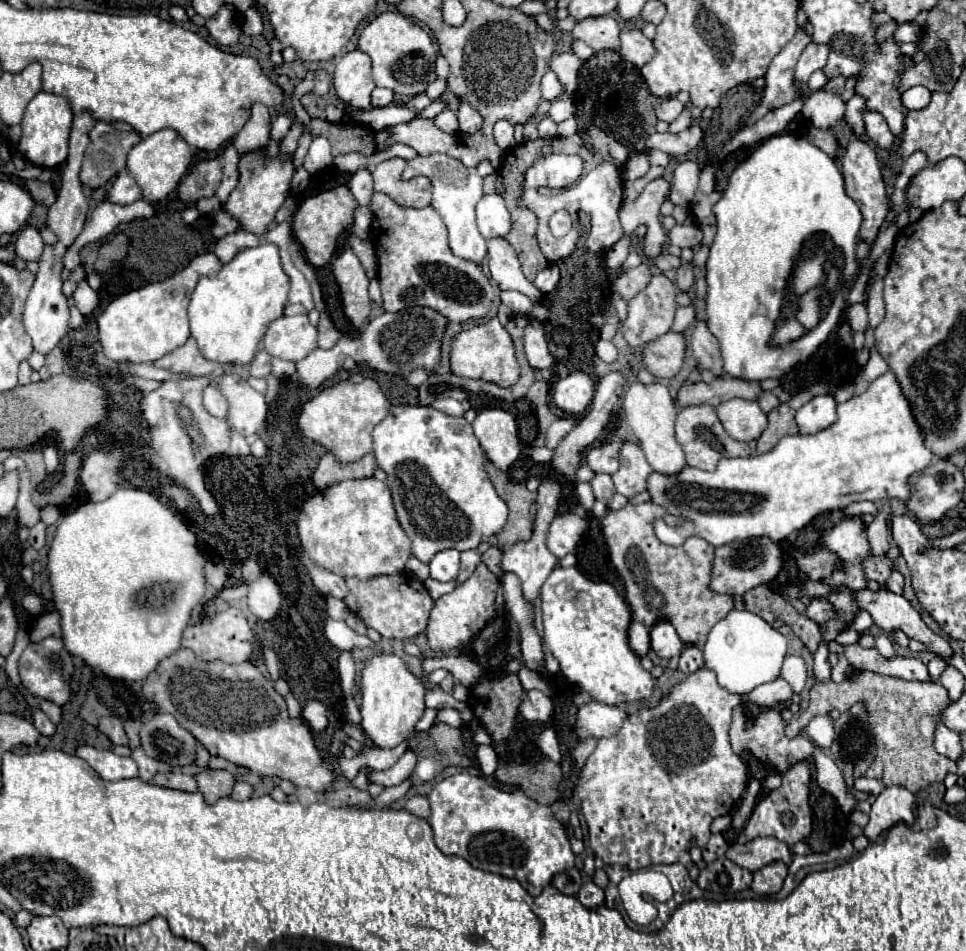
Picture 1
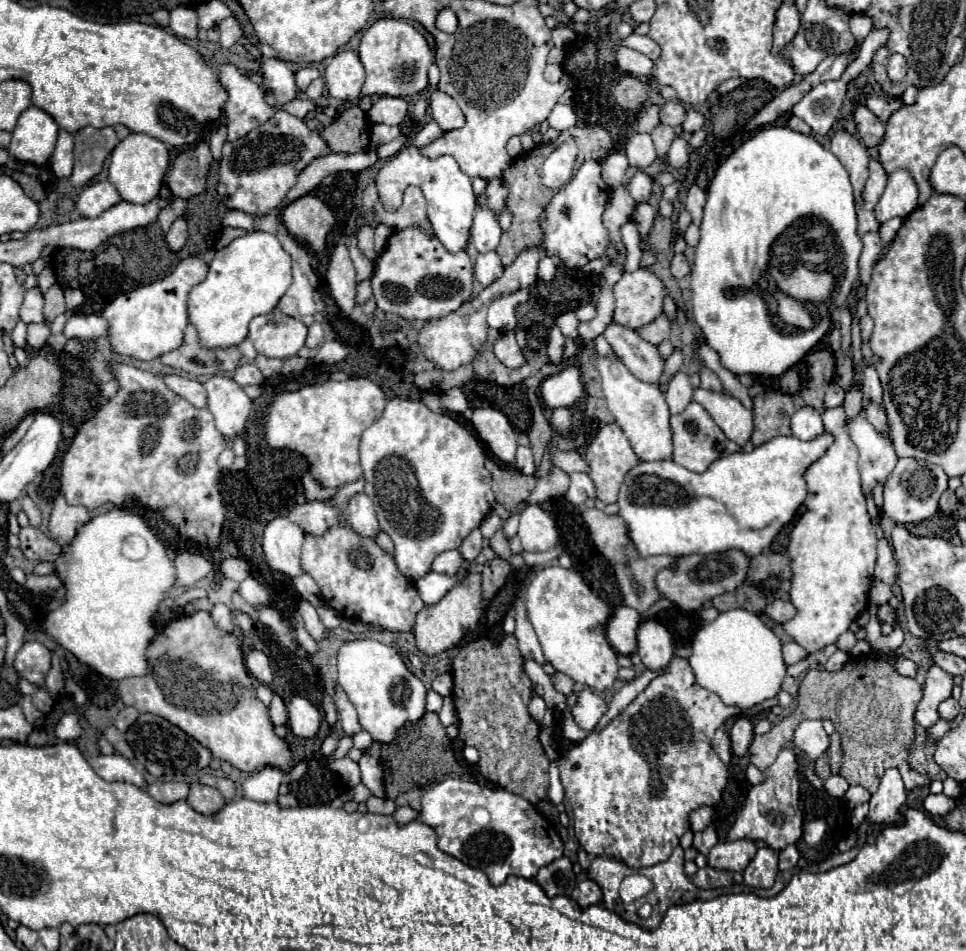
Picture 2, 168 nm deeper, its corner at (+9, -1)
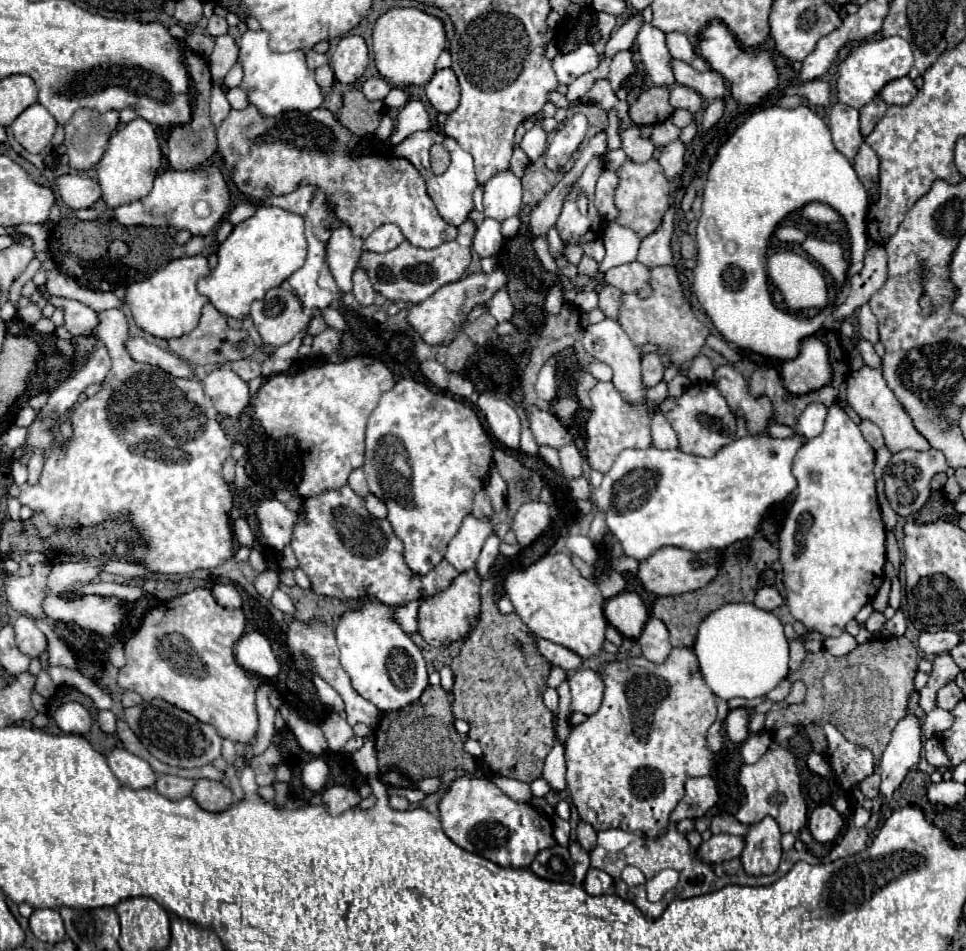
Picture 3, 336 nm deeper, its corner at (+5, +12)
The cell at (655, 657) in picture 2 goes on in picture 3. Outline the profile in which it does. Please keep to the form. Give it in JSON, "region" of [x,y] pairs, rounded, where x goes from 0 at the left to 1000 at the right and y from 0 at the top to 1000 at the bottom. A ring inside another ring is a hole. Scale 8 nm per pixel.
{"region":[[[673,650],[660,671],[665,688],[673,696],[687,696],[696,683],[694,671],[692,671],[692,660],[687,658],[685,652]]]}

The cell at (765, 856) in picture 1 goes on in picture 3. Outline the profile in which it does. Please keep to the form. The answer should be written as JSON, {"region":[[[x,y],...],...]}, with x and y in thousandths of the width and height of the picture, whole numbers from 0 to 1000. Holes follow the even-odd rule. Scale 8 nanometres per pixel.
{"region":[[[739,877],[735,883],[727,885],[718,900],[720,904],[729,909],[745,909],[749,904],[762,902],[770,892],[770,881],[768,879],[756,879],[756,877]]]}

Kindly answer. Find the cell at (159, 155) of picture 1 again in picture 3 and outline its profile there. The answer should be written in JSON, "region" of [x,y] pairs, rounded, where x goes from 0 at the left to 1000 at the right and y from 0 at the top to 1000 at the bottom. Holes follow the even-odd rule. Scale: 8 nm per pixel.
{"region":[[[141,124],[124,135],[112,149],[112,158],[101,170],[101,193],[106,198],[106,208],[114,219],[122,219],[126,215],[141,212],[149,208],[157,200],[157,191],[168,170],[168,160],[164,151],[164,143],[159,132],[149,124]]]}

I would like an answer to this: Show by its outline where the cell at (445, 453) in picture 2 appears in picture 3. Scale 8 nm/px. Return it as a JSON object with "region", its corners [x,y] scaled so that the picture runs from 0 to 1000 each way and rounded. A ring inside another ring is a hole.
{"region":[[[414,400],[406,410],[398,412],[391,427],[387,429],[387,433],[383,435],[381,440],[381,450],[379,450],[379,486],[377,486],[377,498],[379,498],[379,505],[381,505],[381,513],[385,519],[389,519],[393,526],[398,526],[398,530],[402,532],[402,547],[410,559],[410,564],[418,570],[418,589],[420,593],[431,601],[431,604],[443,604],[462,583],[462,574],[464,570],[470,566],[470,562],[476,557],[476,551],[480,547],[480,540],[487,540],[489,538],[489,524],[491,519],[501,511],[501,505],[505,501],[505,494],[507,494],[507,488],[509,488],[509,463],[507,458],[501,454],[493,433],[464,416],[464,414],[455,414],[455,412],[447,412],[445,408],[441,408],[439,404],[431,402],[431,400]]]}

